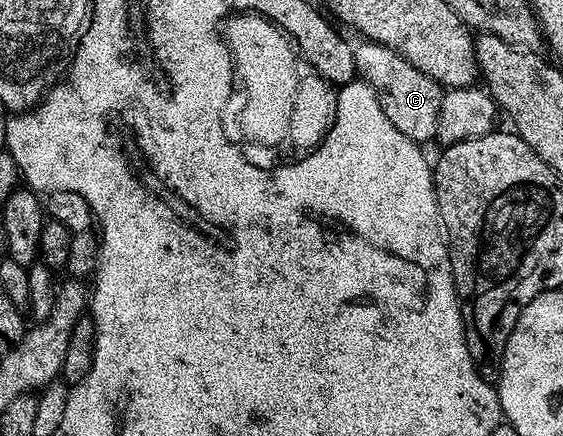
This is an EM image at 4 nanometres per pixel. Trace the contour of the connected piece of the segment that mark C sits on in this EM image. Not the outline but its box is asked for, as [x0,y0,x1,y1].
[354,42,443,146]

